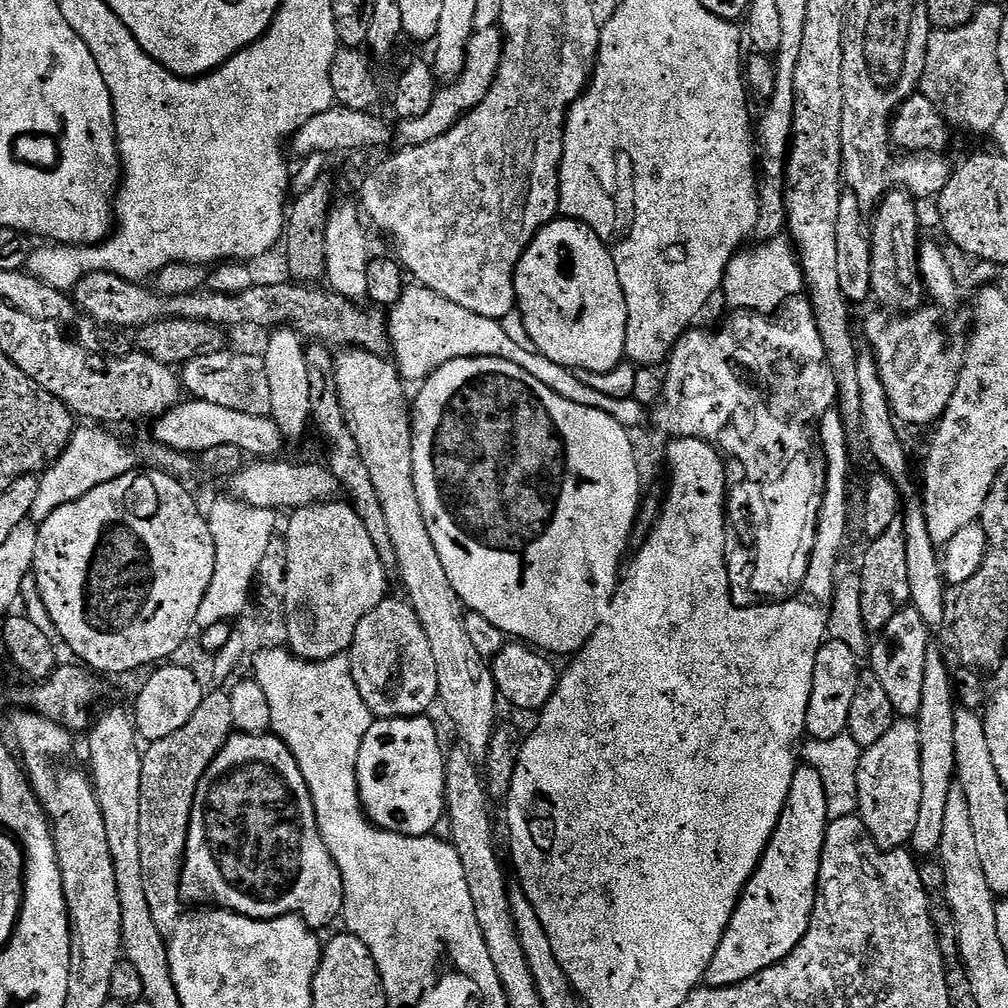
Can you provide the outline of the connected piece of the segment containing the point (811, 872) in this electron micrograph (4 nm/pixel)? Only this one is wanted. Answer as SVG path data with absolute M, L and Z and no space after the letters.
M807 766L797 767L778 826L766 846L756 872L748 879L748 885L737 900L734 914L722 934L722 942L710 962L706 977L707 987L731 988L733 984L746 982L762 970L774 966L779 960L785 960L796 949L798 942L806 934L808 919L812 917L822 846L829 823L826 790L822 786L822 778L818 778L818 770Z

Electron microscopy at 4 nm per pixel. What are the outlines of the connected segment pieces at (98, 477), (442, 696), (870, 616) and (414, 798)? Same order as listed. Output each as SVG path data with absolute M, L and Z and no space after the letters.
M77 427L72 433L72 440L66 450L58 457L55 464L39 477L34 506L32 507L31 521L40 525L43 520L50 518L54 510L63 504L81 500L87 492L102 486L120 476L127 476L133 471L133 457L120 446L116 446L104 432L95 432L95 427Z
M354 347L341 352L344 353L334 360L336 389L340 395L348 430L354 442L358 442L362 462L366 462L366 470L370 470L370 478L374 481L374 490L378 490L378 502L382 502L382 511L386 514L386 527L390 529L394 554L398 556L398 576L399 579L404 579L404 588L408 591L406 599L418 614L418 622L422 622L422 630L426 632L430 650L434 653L434 666L438 668L439 707L444 707L449 722L456 727L456 732L460 735L459 743L468 755L483 758L488 752L490 738L498 727L496 683L492 678L489 661L480 656L464 629L461 602L456 596L456 591L450 586L450 578L446 578L446 570L442 570L442 558L438 558L438 550L434 550L434 542L430 542L430 530L426 530L426 522L422 518L422 502L418 502L418 490L414 486L412 414L409 397L408 400L404 397L405 381L395 363L389 362L383 356L375 356L363 348Z
M899 523L892 524L882 538L867 545L868 553L864 556L864 565L858 568L862 578L862 618L869 633L879 634L883 628L903 608L909 607L910 570L906 566L906 540L904 529Z
M427 715L409 716L407 718L397 718L394 720L377 719L370 726L370 730L366 734L366 738L360 747L358 754L358 762L356 763L356 785L360 791L360 807L364 809L365 816L381 828L383 832L393 832L399 836L431 836L437 830L436 827L441 827L442 821L446 816L446 805L444 802L444 761L446 759L445 749L440 749L440 736L436 733L434 725L428 721Z

